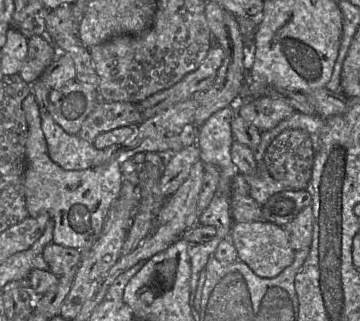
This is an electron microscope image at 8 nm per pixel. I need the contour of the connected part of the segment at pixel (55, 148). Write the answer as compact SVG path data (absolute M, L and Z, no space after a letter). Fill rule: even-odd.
M40 108L42 130L51 160L67 171L83 170L93 166L93 161L104 149L97 149L78 135L66 133L52 118L46 108Z

